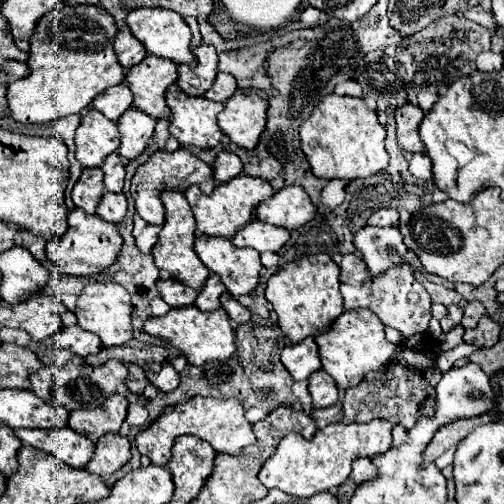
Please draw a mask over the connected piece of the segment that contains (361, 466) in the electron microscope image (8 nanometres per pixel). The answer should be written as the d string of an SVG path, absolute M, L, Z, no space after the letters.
M356 460L356 464L352 464L352 480L356 484L364 484L364 482L370 482L378 476L372 460Z

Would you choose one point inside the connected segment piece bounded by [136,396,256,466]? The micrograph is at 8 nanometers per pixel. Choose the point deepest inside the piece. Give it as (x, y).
(221, 423)

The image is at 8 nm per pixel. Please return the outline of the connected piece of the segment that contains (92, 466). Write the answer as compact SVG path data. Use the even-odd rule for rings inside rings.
M108 434L96 442L94 458L88 462L86 470L108 478L112 472L120 470L130 460L130 442L122 434Z

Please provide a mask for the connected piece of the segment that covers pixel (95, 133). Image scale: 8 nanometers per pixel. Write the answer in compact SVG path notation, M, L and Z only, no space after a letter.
M90 108L76 130L76 160L86 166L102 166L104 158L118 148L118 128L96 108Z

